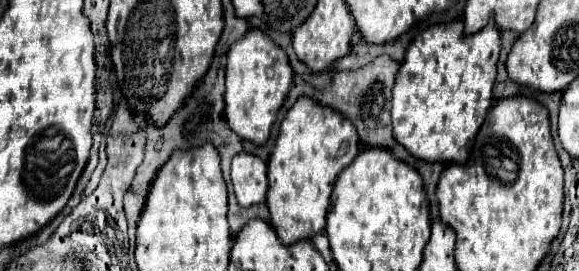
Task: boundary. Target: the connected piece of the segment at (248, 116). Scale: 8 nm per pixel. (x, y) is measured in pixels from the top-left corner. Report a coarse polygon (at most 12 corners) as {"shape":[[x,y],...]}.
{"shape":[[260,29],[228,51],[226,121],[270,137],[292,85],[288,55]]}

